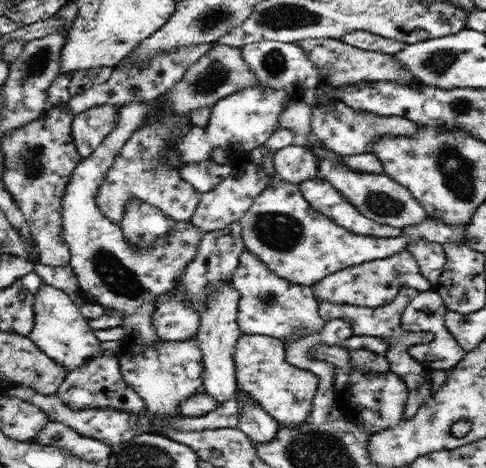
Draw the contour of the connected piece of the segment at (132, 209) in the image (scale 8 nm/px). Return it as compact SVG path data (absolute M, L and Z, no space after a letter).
M132 197L124 205L119 227L129 243L144 248L150 246L159 236L169 233L170 226L166 218L168 215L160 207Z

